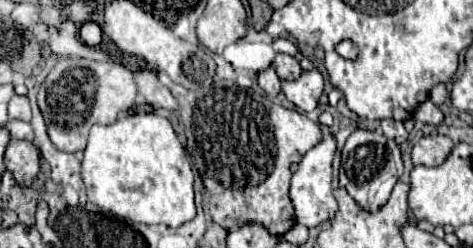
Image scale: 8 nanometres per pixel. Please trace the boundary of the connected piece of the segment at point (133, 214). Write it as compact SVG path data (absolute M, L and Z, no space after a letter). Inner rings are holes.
M133 113L113 125L93 125L83 151L81 177L91 203L121 219L179 227L195 217L193 173L171 123L155 113Z

